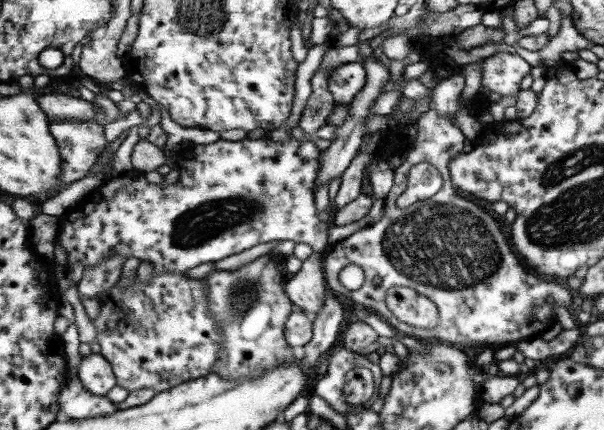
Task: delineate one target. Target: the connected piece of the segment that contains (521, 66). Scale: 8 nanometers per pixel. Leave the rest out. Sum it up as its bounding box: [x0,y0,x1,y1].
[484,51,531,96]

